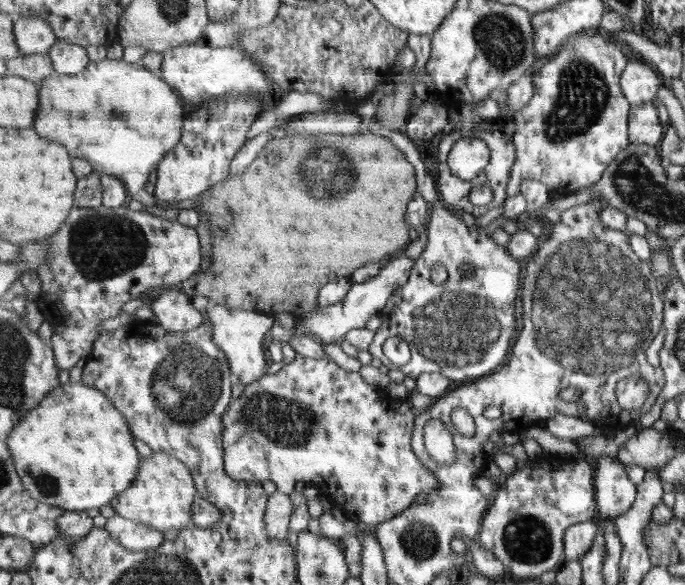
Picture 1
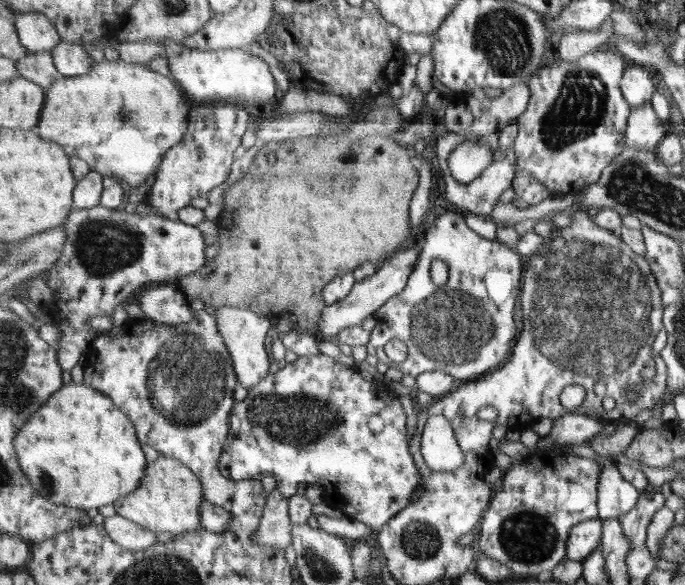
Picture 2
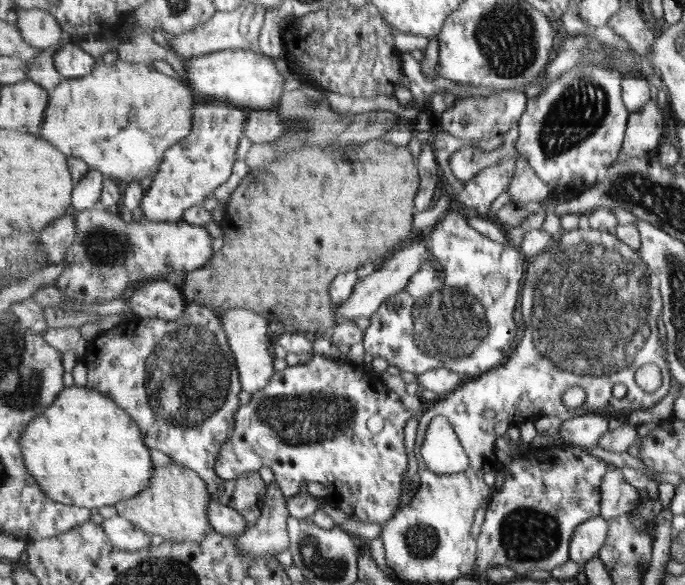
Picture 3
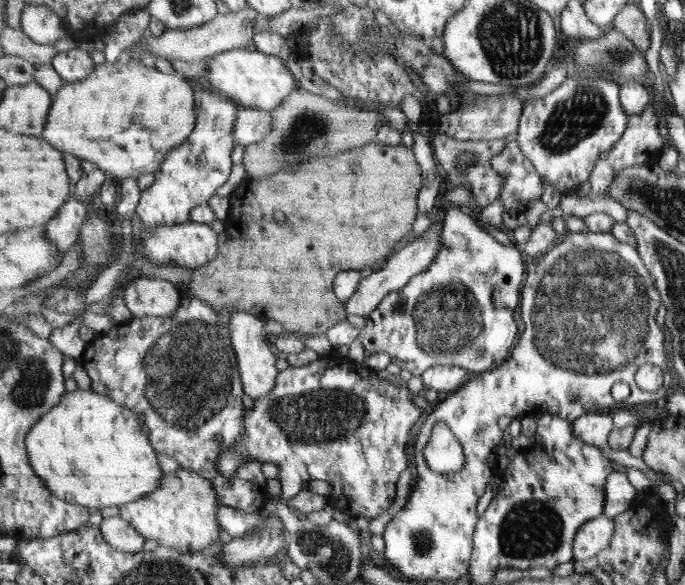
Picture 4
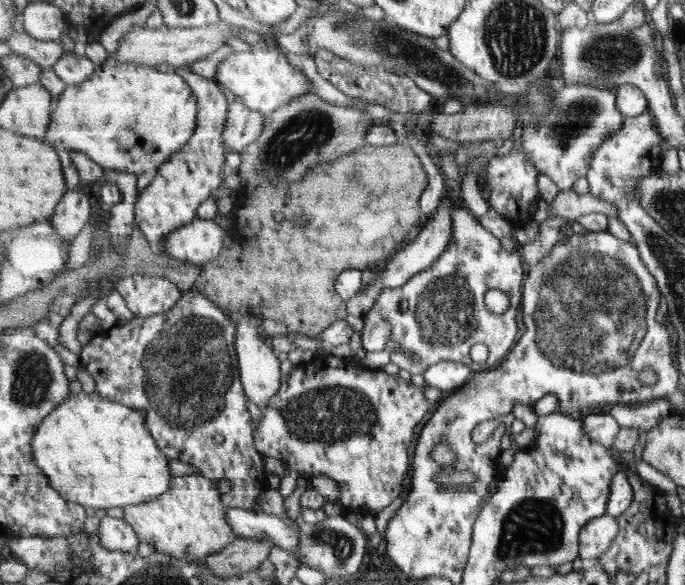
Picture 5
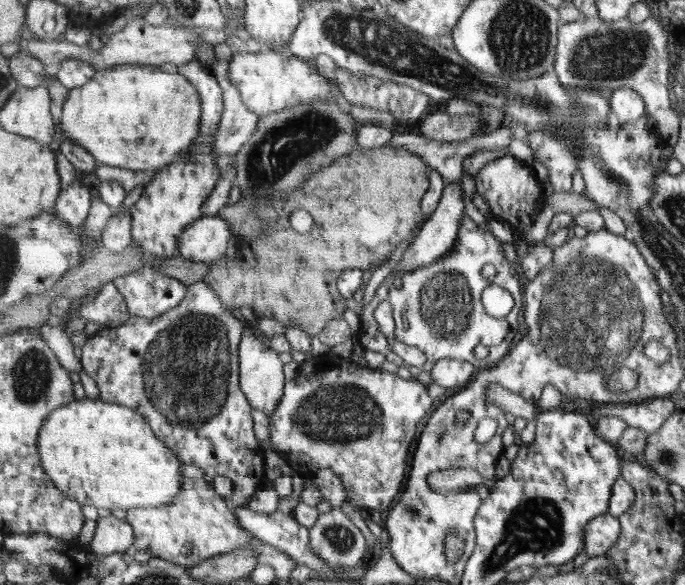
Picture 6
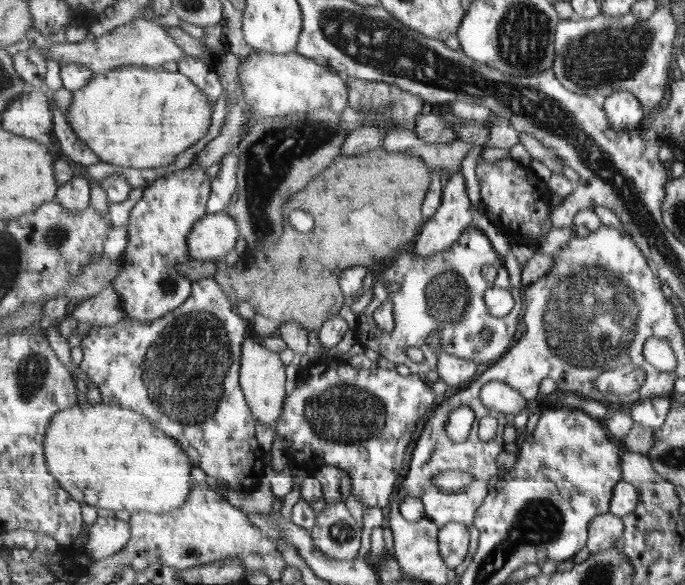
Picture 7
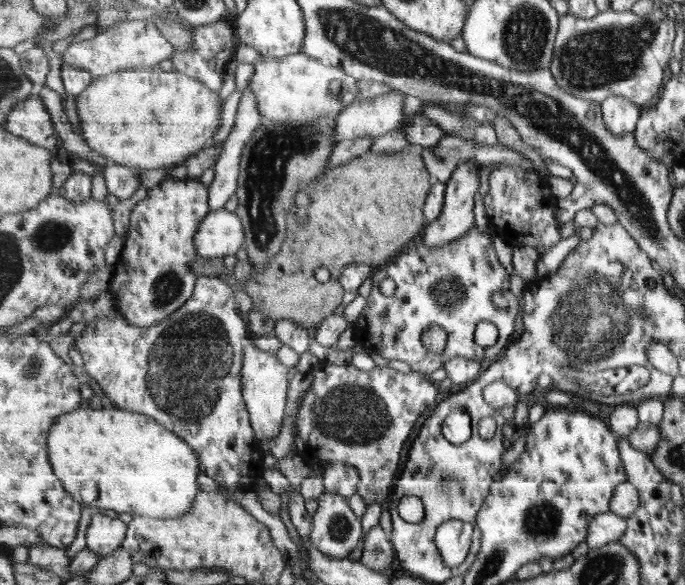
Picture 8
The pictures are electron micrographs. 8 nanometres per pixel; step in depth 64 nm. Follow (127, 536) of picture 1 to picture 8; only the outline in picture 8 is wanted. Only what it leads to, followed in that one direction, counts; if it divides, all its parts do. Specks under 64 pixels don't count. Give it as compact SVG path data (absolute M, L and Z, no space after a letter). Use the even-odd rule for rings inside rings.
M99 512L91 515L86 530L86 544L89 550L101 558L121 548L128 534L128 524L117 516L109 518Z

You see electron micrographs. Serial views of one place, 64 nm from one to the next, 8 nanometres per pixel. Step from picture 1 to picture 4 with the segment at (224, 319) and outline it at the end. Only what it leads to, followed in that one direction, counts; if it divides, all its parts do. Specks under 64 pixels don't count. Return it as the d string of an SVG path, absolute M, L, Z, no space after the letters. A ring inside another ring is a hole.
M226 312L230 335L238 356L239 372L242 375L244 392L255 401L261 396L269 396L278 382L277 356L273 354L267 338L265 338L265 324L267 320L249 312Z

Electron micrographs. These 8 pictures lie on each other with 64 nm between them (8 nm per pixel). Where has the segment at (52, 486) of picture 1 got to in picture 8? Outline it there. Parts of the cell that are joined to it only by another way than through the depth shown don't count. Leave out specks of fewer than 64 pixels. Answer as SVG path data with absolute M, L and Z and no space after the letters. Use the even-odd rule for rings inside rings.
M87 406L67 412L55 421L55 426L51 427L49 438L49 449L51 466L55 470L55 474L62 480L67 492L71 492L74 499L83 503L83 496L79 494L85 486L93 486L95 484L98 492L98 498L95 502L98 508L113 510L115 513L128 512L132 515L152 515L159 516L162 519L170 519L187 515L187 511L191 511L195 506L195 497L199 494L199 484L197 484L197 474L201 469L199 464L199 454L195 452L195 448L191 448L191 444L187 444L187 440L183 440L181 436L177 436L175 432L171 432L165 426L159 424L157 420L145 416L143 413L128 411L127 409L117 409L115 407L104 406L101 409L95 409Z

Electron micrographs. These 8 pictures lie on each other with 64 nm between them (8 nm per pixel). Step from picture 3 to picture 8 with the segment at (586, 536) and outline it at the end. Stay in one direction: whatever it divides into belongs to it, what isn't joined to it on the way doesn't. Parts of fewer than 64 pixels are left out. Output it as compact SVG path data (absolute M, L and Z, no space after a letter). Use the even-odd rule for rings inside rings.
M610 510L595 516L589 525L586 544L590 548L599 548L611 541L620 540L626 535L628 522L625 517Z

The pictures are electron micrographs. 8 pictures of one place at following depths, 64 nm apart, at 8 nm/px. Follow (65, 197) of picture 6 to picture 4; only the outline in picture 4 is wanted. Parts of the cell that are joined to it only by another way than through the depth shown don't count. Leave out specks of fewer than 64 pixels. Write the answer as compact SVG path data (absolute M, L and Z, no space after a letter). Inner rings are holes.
M72 195L59 208L58 215L47 224L47 236L58 245L59 253L67 252L80 240L81 229L89 210L87 204L79 202L75 195Z

